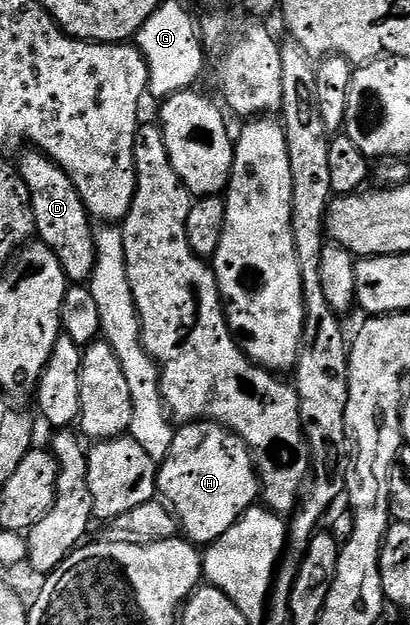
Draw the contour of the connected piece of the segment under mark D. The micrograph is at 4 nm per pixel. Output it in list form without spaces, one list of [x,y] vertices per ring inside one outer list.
[[[39,151],[24,152],[19,154],[18,172],[32,196],[30,204],[38,239],[50,247],[54,255],[58,255],[69,282],[87,282],[96,262],[96,234],[93,218],[82,203],[82,195],[78,195],[78,187],[74,187],[70,175],[66,175],[66,171],[62,171],[62,167],[58,167],[58,163],[51,161],[46,154]]]

